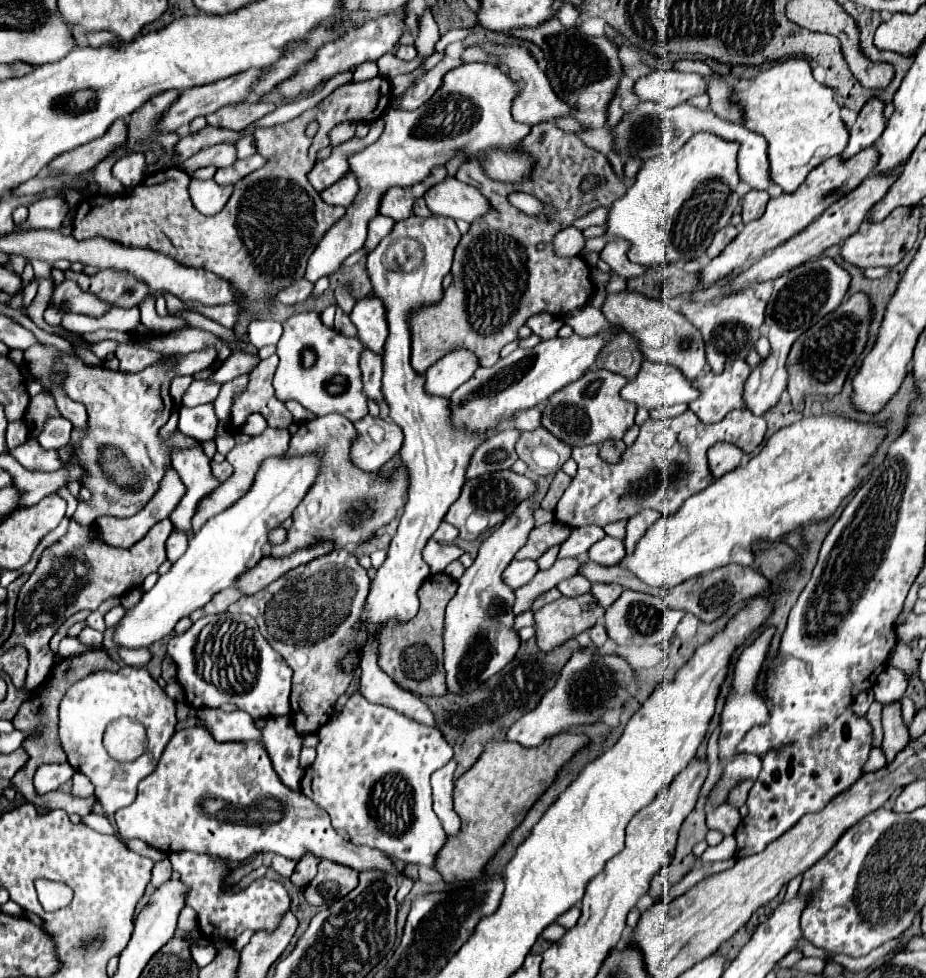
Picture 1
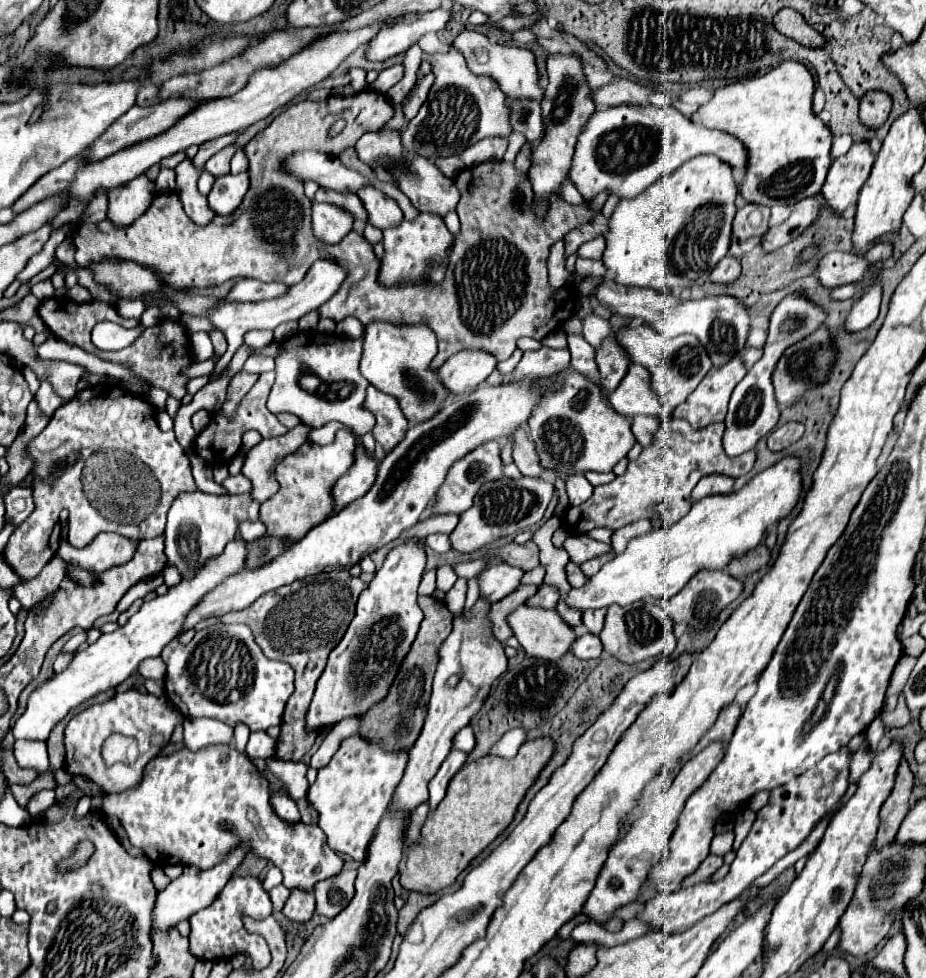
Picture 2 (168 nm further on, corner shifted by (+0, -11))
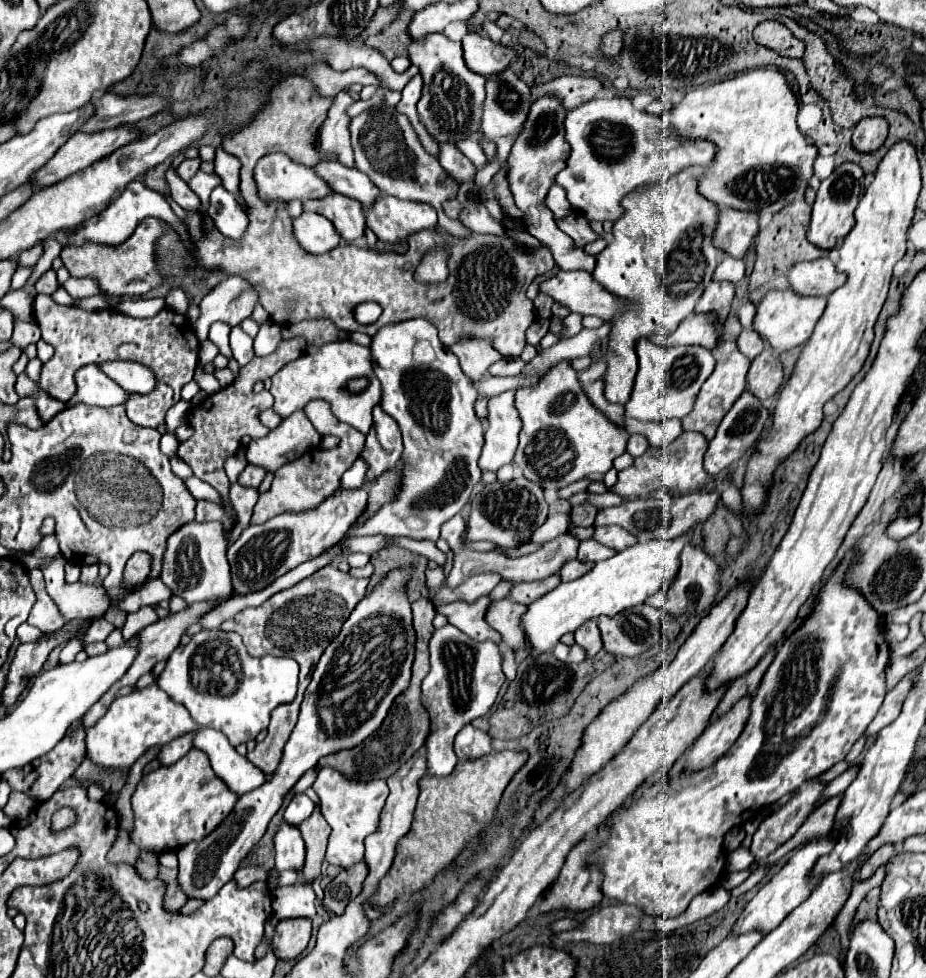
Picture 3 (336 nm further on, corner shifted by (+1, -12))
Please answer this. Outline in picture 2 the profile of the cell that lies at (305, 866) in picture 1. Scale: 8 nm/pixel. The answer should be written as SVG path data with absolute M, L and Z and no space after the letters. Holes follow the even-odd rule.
M294 891L290 893L286 905L284 905L284 915L290 921L298 921L298 923L306 923L312 919L314 915L314 895L312 893L302 893L302 891Z

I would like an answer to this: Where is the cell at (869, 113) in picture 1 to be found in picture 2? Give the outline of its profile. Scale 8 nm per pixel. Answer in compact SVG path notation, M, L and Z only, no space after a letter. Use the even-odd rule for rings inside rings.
M868 143L852 145L844 157L834 159L822 187L826 205L834 215L844 213L850 205L856 205L858 191L866 183L872 163L874 155L870 153Z

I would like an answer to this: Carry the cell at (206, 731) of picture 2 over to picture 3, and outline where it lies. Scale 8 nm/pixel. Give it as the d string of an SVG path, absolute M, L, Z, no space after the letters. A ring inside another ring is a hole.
M185 734L185 736L175 738L169 744L165 744L157 758L161 764L173 764L173 762L181 760L191 748L193 748L193 734Z

